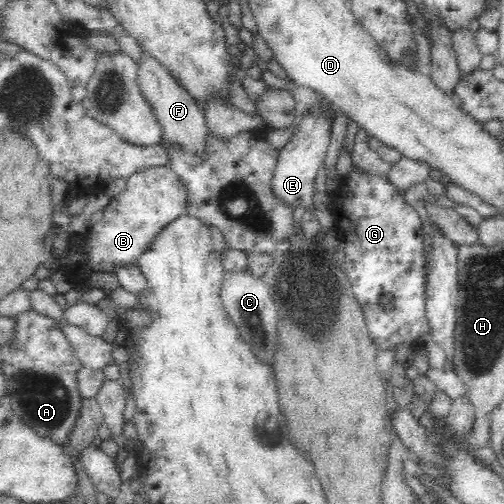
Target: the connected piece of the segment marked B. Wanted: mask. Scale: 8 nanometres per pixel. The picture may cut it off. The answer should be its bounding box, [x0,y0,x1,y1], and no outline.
[53,164,187,290]

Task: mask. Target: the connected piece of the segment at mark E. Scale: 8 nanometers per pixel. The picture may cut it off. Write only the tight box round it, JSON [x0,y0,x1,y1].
[271,110,332,214]

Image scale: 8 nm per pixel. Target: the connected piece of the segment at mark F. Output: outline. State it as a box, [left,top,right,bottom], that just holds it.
[135,47,208,151]

